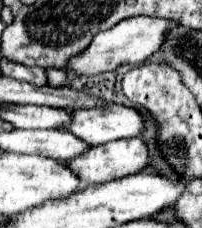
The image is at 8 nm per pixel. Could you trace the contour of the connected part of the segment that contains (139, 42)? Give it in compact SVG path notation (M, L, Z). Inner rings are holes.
M131 16L131 18L115 24L115 28L111 28L111 32L99 32L99 36L95 36L95 40L91 42L91 48L87 48L87 52L83 52L83 56L79 56L79 60L71 60L71 68L75 68L77 76L91 76L91 74L115 70L121 64L133 64L133 66L141 64L163 48L165 34L171 32L175 26L179 26L179 22L169 20L169 18Z

